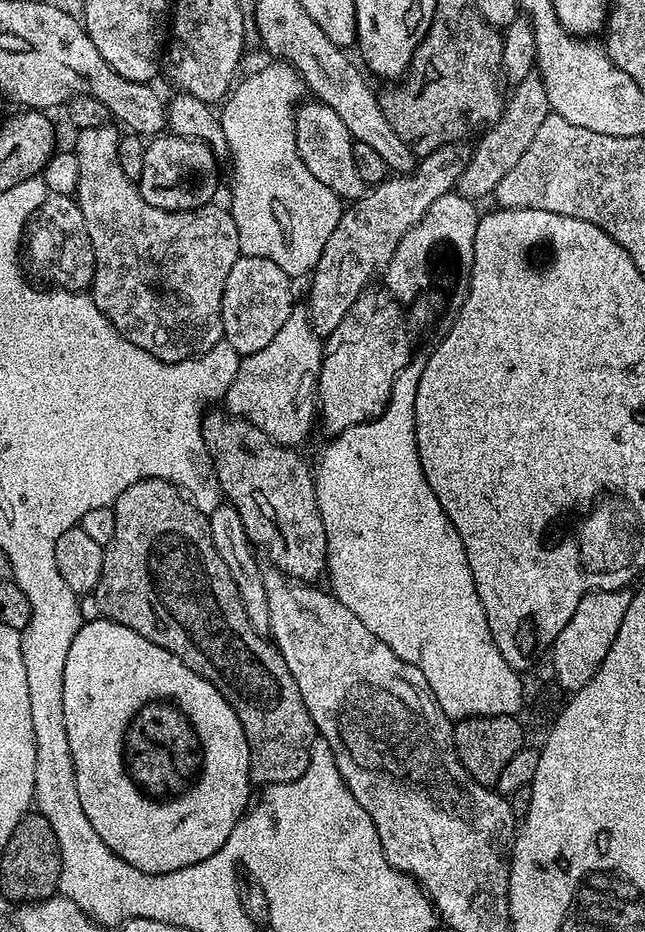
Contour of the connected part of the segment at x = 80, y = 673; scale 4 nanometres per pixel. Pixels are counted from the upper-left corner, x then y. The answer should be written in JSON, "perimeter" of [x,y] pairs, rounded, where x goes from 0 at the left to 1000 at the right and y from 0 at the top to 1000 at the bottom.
{"perimeter":[[[160,663],[126,668],[102,702],[102,719],[96,723],[96,766],[102,774],[102,796],[109,796],[109,813],[115,813],[115,839],[121,839],[127,869],[133,878],[140,878],[140,886],[146,886],[152,899],[158,899],[158,903],[164,903],[164,908],[189,921],[189,925],[202,925],[202,929],[240,940],[301,929],[301,925],[326,921],[326,916],[346,908],[350,899],[357,899],[357,891],[363,891],[366,883],[384,870],[394,849],[388,830],[388,800],[381,796],[375,775],[369,775],[369,766],[363,766],[357,753],[350,753],[350,749],[344,749],[344,745],[338,745],[335,737],[319,732],[319,727],[301,723],[301,719],[270,706],[264,697],[251,697],[251,693],[226,689],[220,680],[208,680],[208,676]]]}

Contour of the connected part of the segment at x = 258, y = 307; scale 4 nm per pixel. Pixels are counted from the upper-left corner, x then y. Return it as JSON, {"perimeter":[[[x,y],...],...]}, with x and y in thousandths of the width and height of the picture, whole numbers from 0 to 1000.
{"perimeter":[[[375,275],[357,285],[344,311],[344,354],[350,367],[369,376],[372,383],[394,380],[409,374],[425,364],[425,358],[450,341],[456,323],[453,323],[454,302],[425,281],[412,277]]]}

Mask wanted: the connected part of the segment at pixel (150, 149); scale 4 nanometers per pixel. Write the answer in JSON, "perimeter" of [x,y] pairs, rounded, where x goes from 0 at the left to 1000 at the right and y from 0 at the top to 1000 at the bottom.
{"perimeter":[[[243,144],[223,155],[220,178],[214,181],[214,201],[220,212],[233,221],[259,227],[301,227],[305,223],[321,223],[335,210],[341,197],[338,170],[322,155],[310,150]]]}

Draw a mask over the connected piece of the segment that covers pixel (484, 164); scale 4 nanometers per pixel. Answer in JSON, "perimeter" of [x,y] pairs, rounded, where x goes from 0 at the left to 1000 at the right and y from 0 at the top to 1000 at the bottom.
{"perimeter":[[[836,80],[817,82],[814,86],[798,90],[792,98],[794,104],[789,107],[786,104],[774,129],[743,147],[746,150],[740,155],[735,155],[729,174],[722,182],[716,182],[707,196],[705,205],[715,206],[727,216],[744,217],[749,210],[761,211],[767,207],[772,195],[778,195],[778,191],[784,191],[784,186],[800,177],[803,170],[816,165],[822,152],[828,152],[828,144],[834,144],[840,131],[847,131],[853,122],[847,92],[839,88]]]}

